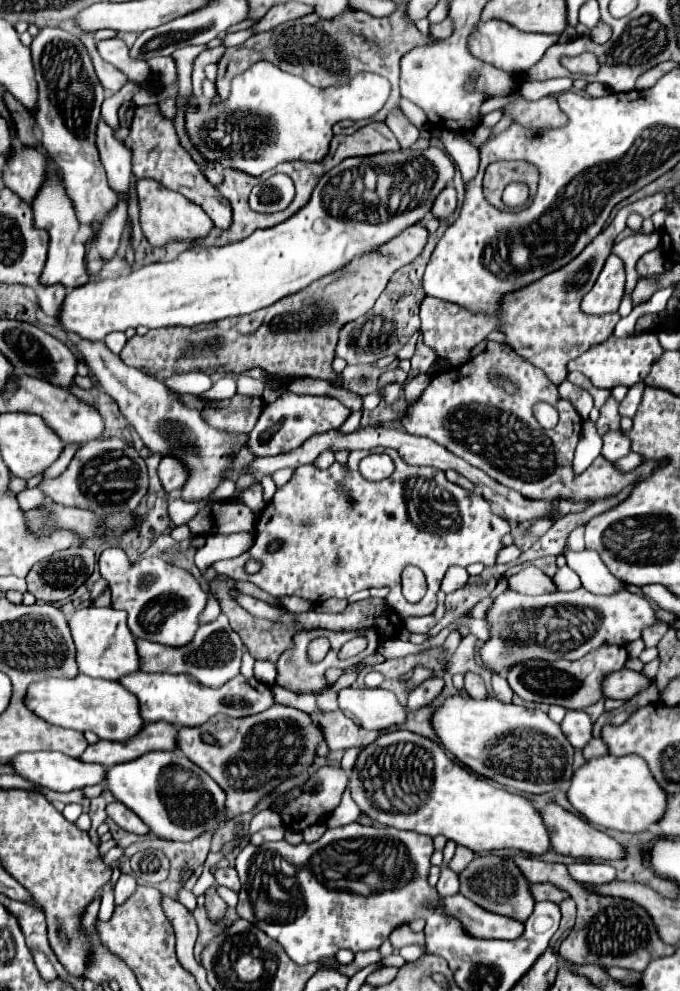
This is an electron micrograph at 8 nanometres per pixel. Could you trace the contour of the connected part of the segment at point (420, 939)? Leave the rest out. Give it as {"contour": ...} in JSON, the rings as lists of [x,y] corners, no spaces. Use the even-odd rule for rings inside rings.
{"contour":[[[409,925],[397,927],[397,929],[391,933],[389,941],[391,941],[393,949],[397,949],[397,951],[399,951],[401,947],[405,947],[405,945],[419,945],[419,947],[423,949],[423,953],[427,953],[425,935],[423,935],[423,933],[413,933],[413,931],[409,929]]]}

